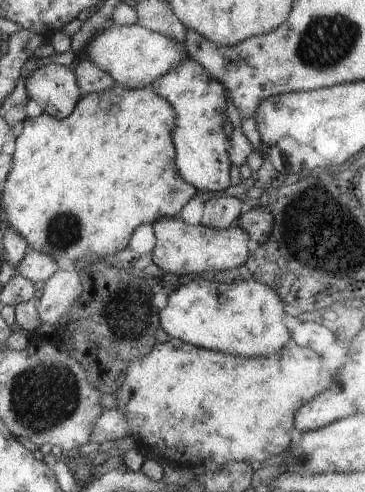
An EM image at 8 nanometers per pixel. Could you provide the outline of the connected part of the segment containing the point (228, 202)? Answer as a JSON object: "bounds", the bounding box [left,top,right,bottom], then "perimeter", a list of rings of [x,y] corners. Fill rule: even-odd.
{"bounds":[200,196,247,229],"perimeter":[[[214,196],[204,203],[200,225],[215,229],[227,229],[247,209],[247,203],[234,196]]]}

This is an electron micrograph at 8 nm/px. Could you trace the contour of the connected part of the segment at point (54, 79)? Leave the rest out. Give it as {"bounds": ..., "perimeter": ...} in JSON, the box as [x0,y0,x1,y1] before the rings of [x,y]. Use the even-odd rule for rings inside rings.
{"bounds":[24,65,83,119],"perimeter":[[[68,65],[32,66],[24,84],[29,98],[36,100],[44,113],[57,119],[66,118],[83,96],[75,72]]]}

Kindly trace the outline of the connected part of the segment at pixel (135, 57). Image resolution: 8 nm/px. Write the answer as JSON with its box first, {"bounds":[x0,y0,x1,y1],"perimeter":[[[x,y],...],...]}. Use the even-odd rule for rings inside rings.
{"bounds":[85,23,189,89],"perimeter":[[[109,23],[106,29],[88,42],[85,50],[86,56],[100,70],[107,72],[120,86],[129,89],[150,86],[159,76],[189,58],[184,44],[138,24],[118,26]]]}

